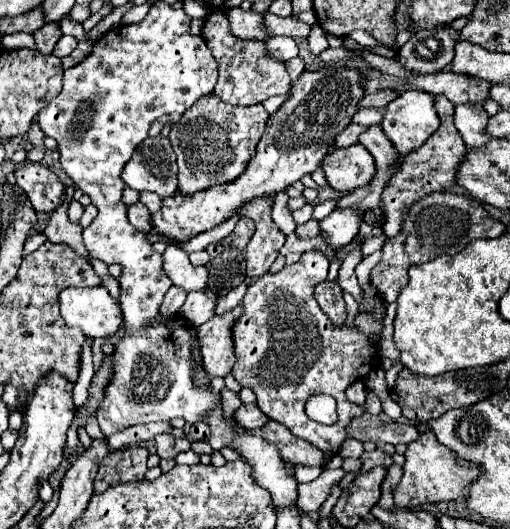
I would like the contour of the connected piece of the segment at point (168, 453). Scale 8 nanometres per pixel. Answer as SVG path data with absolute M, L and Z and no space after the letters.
M160 434L154 438L156 440L156 454L160 458L168 458L174 460L180 452L190 450L190 442L188 438L176 438L172 434Z

